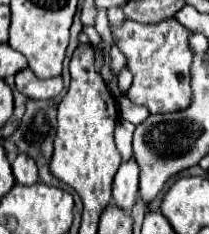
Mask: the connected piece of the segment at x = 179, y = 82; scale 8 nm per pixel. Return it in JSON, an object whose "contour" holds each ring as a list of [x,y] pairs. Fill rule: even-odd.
{"contour":[[[165,19],[153,25],[125,21],[121,27],[111,27],[115,45],[125,53],[127,65],[133,73],[133,83],[127,97],[135,105],[145,105],[151,113],[181,111],[191,103],[191,63],[189,29],[175,19]]]}

